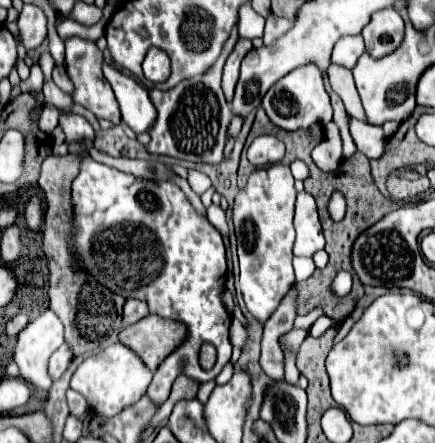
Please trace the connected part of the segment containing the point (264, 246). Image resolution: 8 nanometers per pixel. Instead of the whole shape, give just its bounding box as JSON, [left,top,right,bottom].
[234,164,294,324]

